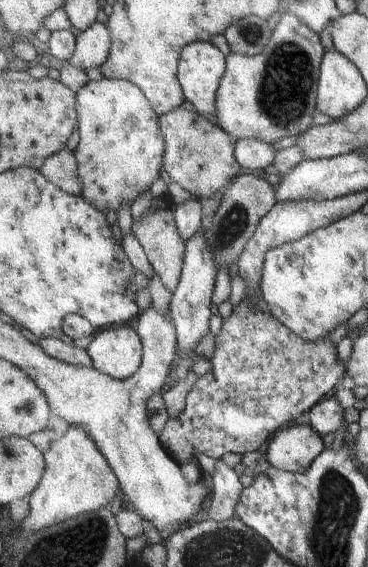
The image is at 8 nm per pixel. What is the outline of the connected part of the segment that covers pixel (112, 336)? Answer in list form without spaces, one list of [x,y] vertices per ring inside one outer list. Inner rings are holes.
[[[131,324],[114,325],[96,332],[87,349],[94,367],[119,380],[134,377],[144,363],[143,341],[135,327]]]

